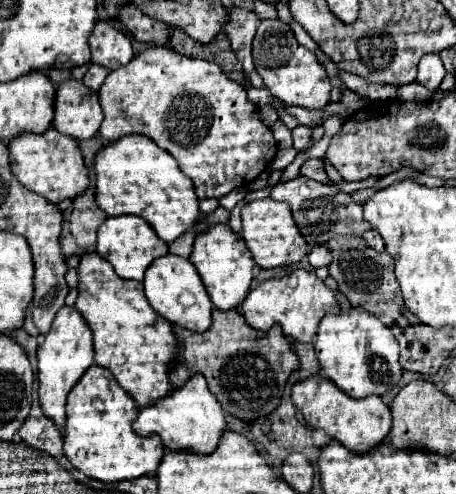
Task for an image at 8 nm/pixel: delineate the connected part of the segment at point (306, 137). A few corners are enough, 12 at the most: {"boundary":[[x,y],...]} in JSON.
{"boundary":[[297,126],[293,130],[293,146],[303,152],[311,146],[313,128]]}

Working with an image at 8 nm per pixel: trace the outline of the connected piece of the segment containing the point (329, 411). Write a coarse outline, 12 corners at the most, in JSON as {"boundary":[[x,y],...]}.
{"boundary":[[321,374],[291,400],[311,428],[355,454],[389,436],[379,396],[353,400]]}

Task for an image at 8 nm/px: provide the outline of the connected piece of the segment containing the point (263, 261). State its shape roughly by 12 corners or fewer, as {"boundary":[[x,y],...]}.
{"boundary":[[273,198],[241,210],[243,240],[261,268],[301,262],[307,242]]}

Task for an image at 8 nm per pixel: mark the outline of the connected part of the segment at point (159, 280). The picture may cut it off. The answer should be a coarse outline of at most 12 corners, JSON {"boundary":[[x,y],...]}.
{"boundary":[[181,256],[145,272],[145,296],[171,324],[205,332],[213,302]]}

